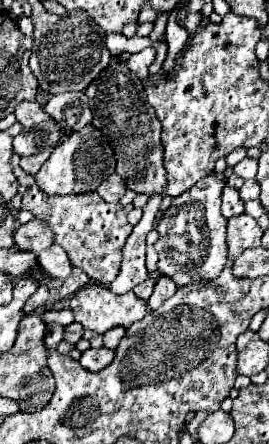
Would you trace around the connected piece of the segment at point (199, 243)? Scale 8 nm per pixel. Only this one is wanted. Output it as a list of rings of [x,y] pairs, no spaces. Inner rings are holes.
[[[207,175],[195,187],[175,197],[167,215],[159,223],[159,241],[155,251],[159,253],[157,269],[169,277],[177,287],[195,285],[201,281],[213,281],[221,275],[227,263],[225,225],[227,219],[221,215],[221,189],[225,185],[223,175]]]

